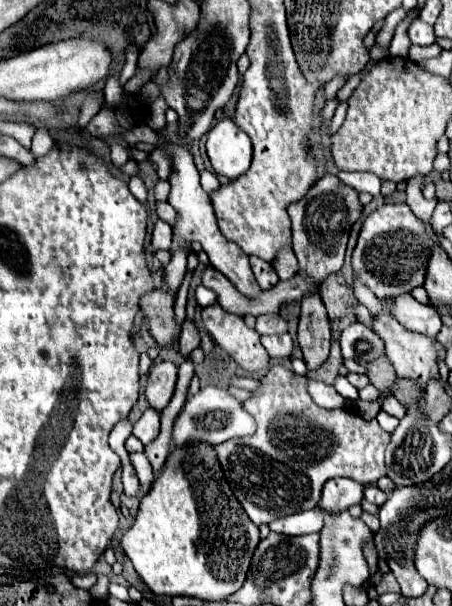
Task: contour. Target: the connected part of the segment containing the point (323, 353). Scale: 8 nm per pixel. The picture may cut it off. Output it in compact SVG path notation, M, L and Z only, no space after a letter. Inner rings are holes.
M305 296L301 300L299 316L299 346L309 370L319 368L329 356L331 326L327 310L319 296Z

